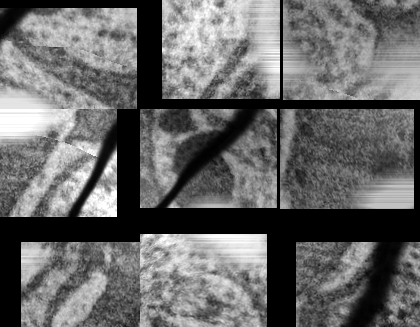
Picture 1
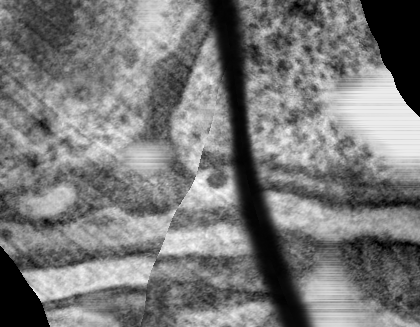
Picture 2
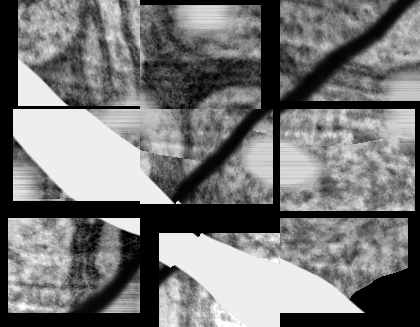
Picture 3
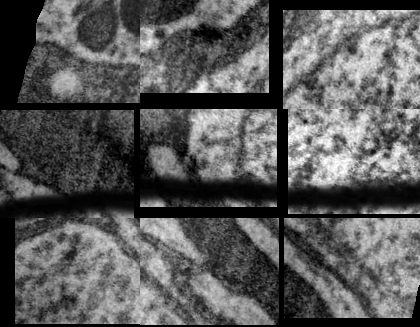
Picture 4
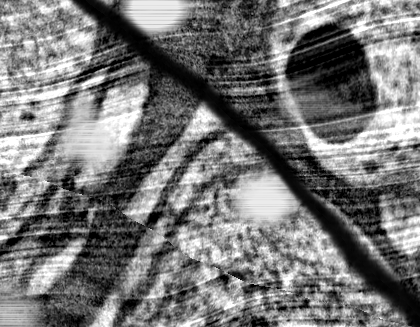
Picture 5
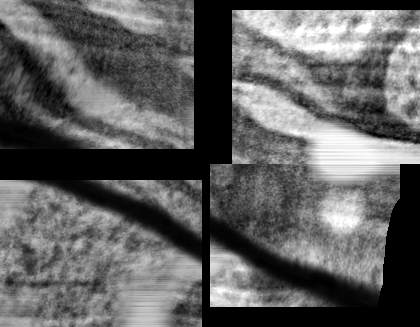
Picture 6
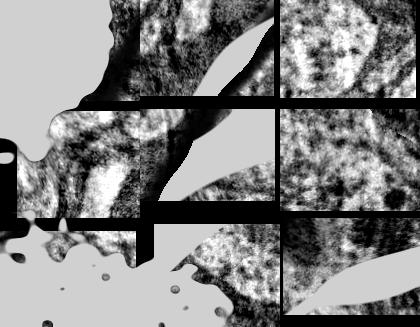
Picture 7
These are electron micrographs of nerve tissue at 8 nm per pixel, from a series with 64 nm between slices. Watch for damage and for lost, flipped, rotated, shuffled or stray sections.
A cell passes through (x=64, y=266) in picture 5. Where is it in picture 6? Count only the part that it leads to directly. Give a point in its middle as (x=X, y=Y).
(x=110, y=3)

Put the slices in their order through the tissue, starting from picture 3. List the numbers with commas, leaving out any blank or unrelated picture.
3, 2, 7, 6, 4, 1, 5

